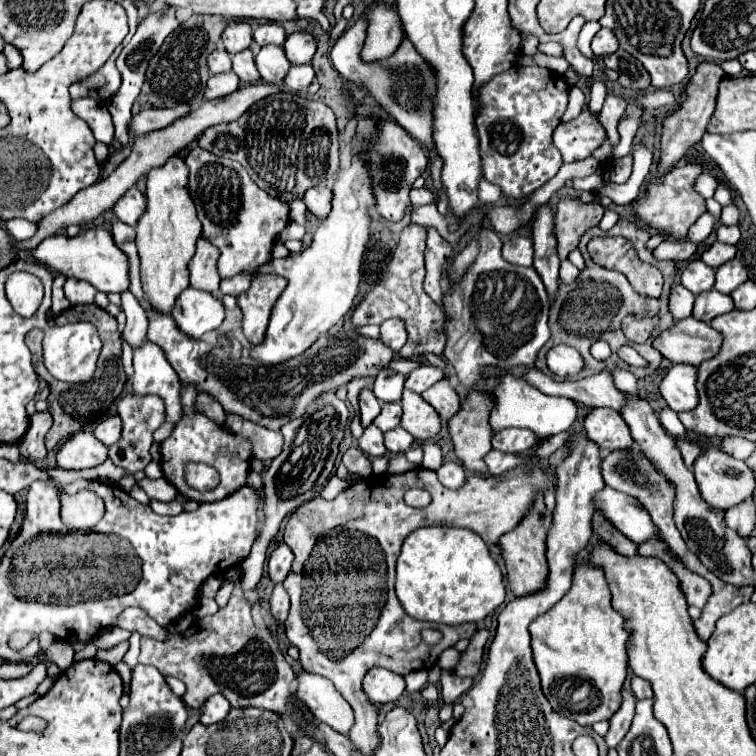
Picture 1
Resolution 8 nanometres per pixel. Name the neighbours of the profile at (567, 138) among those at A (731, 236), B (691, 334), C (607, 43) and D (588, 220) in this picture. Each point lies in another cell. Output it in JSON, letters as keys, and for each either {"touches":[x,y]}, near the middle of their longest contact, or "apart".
{"A":"apart","B":"apart","C":"apart","D":"apart"}

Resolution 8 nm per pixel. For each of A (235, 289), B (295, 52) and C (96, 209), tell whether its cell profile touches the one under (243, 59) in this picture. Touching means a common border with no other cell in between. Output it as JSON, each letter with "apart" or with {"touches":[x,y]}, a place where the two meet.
{"A":"apart","B":"apart","C":{"touches":[250,83]}}

